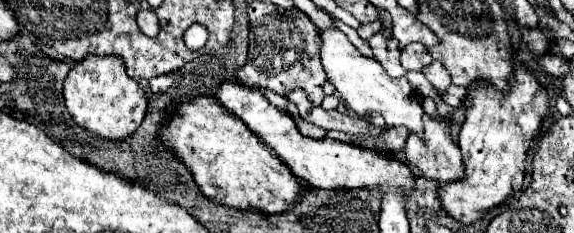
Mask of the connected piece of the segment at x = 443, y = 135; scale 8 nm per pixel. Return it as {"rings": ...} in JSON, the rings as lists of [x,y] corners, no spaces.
{"rings":[[[428,114],[424,118],[426,142],[410,134],[404,154],[408,162],[436,186],[452,184],[464,178],[464,164],[458,144],[452,142],[450,132],[432,120]]]}

